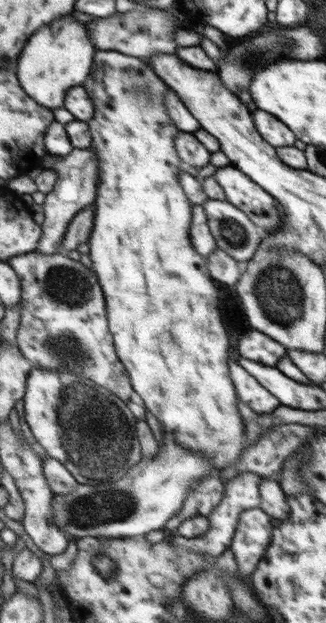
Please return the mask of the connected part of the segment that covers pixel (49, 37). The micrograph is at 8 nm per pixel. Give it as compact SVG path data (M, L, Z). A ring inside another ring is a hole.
M72 16L60 18L58 22L52 22L50 26L44 26L30 38L30 46L26 46L26 54L22 54L22 62L16 70L18 82L26 94L36 99L42 106L51 111L65 106L65 98L70 89L84 86L92 75L94 58L97 47L93 38L90 38L86 25Z

